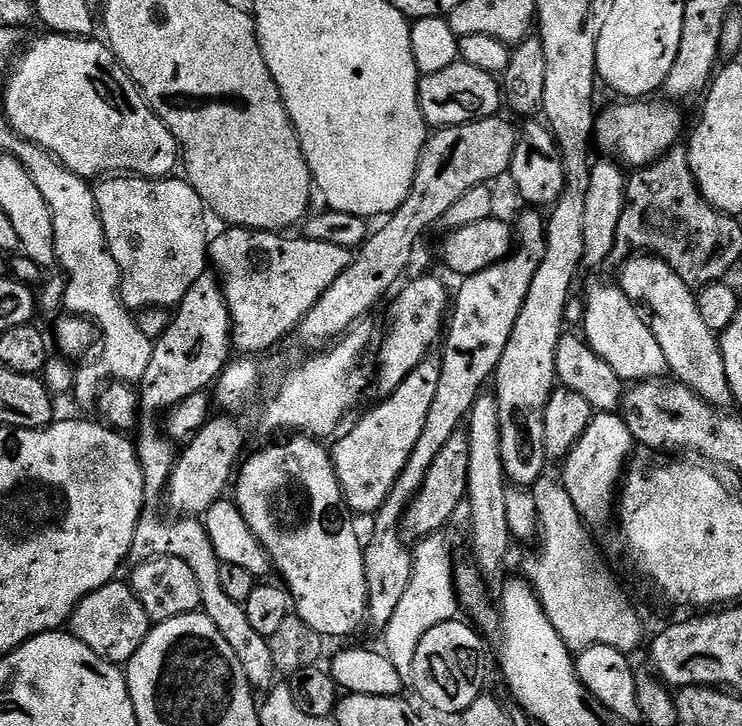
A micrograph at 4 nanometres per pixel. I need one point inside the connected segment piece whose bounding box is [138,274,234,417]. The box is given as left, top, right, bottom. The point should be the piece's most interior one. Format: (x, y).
(188, 358)

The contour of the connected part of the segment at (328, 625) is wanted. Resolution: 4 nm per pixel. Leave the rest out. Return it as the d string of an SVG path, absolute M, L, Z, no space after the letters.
M303 434L288 439L292 440L264 448L239 465L234 480L234 499L246 526L250 526L254 538L258 538L272 559L273 569L277 573L280 571L283 587L294 601L295 615L300 616L306 626L314 626L314 630L325 638L352 636L359 630L360 623L365 623L368 610L362 536L360 540L352 525L353 517L344 502L344 492L332 468L329 449L324 449L319 439Z

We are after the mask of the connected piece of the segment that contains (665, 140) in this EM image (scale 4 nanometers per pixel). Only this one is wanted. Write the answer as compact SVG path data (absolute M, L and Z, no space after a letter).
M636 98L631 102L616 103L620 104L606 109L605 112L603 109L596 118L594 144L604 151L601 153L605 157L619 158L629 169L639 170L662 159L671 148L681 143L684 116L676 109L679 107L675 103L664 98Z

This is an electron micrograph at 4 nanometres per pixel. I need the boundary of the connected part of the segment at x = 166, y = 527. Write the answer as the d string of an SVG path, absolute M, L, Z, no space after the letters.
M143 424L139 425L140 437L135 437L134 443L144 479L144 503L148 507L145 507L140 513L140 521L134 530L134 542L128 551L128 560L136 566L166 556L186 562L200 583L204 615L210 618L210 622L214 622L214 626L218 626L218 634L222 634L222 638L226 638L230 650L234 650L238 662L242 662L242 674L246 674L253 689L268 690L278 680L274 658L270 654L268 637L258 634L258 630L254 630L254 626L250 626L250 618L246 618L246 610L242 604L233 602L231 598L226 598L220 580L220 559L218 554L214 554L214 546L210 546L210 538L206 534L203 523L196 518L167 518L168 520L164 520L165 513L163 511L160 513L158 509L151 508L152 503L159 496L161 499L165 495L172 467L176 464L178 448L162 431L161 425L159 428L156 424Z

